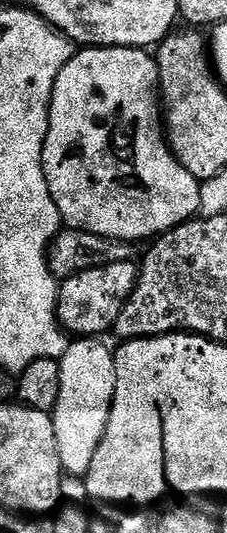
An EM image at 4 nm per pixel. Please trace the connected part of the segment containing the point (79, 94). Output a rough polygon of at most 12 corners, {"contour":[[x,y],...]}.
{"contour":[[84,47],[52,92],[60,220],[140,243],[200,211],[142,49]]}

